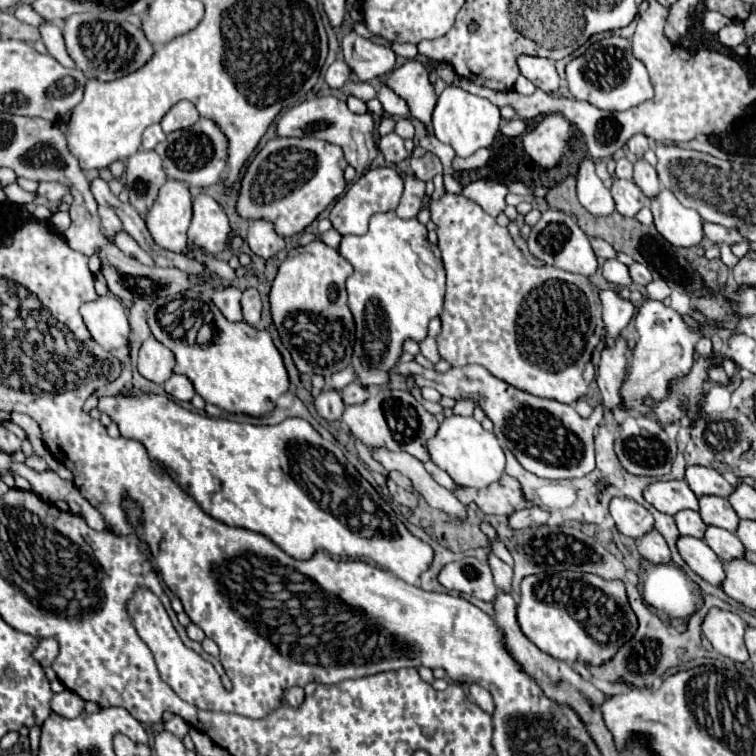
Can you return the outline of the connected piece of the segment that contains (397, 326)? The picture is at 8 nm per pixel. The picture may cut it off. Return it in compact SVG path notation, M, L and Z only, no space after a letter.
M390 210L390 212L376 212L370 218L368 234L344 236L338 252L354 266L354 274L346 280L348 304L356 320L356 344L352 366L362 384L366 386L386 384L390 378L388 372L402 354L402 342L406 338L414 338L416 342L420 342L426 336L428 322L442 314L446 278L440 250L436 244L428 240L428 230L424 224L420 224L418 218L402 220L396 216L394 210Z

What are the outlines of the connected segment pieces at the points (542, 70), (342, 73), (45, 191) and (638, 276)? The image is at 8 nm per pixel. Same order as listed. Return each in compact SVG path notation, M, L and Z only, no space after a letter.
M520 54L516 62L518 62L518 68L520 68L520 74L526 76L536 88L540 88L544 92L558 90L560 78L558 78L558 72L556 72L552 60L540 58L540 56Z
M336 60L326 72L326 82L330 88L342 88L346 82L350 82L350 76L352 76L350 66L344 60Z
M40 182L38 184L38 190L36 190L36 196L48 200L48 202L60 202L60 198L68 192L66 186L58 184L58 182Z
M632 262L628 266L628 272L630 272L630 278L634 280L634 284L638 284L638 286L646 286L648 282L652 282L652 274L650 274L650 270L644 264Z

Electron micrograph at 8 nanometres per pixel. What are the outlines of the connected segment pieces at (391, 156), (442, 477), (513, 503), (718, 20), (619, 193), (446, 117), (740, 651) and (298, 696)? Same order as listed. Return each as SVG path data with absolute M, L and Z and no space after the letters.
M390 132L388 136L382 136L378 142L378 148L384 154L386 162L390 162L390 164L398 164L408 156L408 152L404 148L404 140L400 136L396 136L394 132Z
M430 460L428 462L424 462L424 468L426 468L426 472L438 482L438 484L442 484L444 488L448 488L448 490L452 490L454 488L454 482L448 478L448 474L444 474L438 466L434 466Z
M502 476L498 482L494 482L492 486L484 488L484 490L476 490L476 488L464 488L464 486L456 486L454 494L460 502L470 504L476 502L486 514L500 514L500 516L508 516L514 510L522 510L522 508L530 508L532 504L528 504L522 498L520 492L520 484L510 478L510 476Z
M714 10L706 12L704 18L702 18L702 26L704 26L704 30L708 30L710 34L716 34L716 32L718 32L722 26L726 26L728 22L732 22L732 20L724 18L720 12L714 12Z
M616 178L610 192L616 202L616 210L622 216L636 216L638 210L644 206L644 194L632 180Z
M448 86L438 98L438 104L432 116L432 126L434 126L434 136L440 142L450 144L456 156L470 158L476 150L488 148L494 142L500 126L500 108L486 98L474 96L456 86Z
M710 608L704 622L702 622L702 634L710 640L712 648L736 662L748 660L748 650L744 646L744 628L746 622L734 612Z
M296 686L296 688L288 688L288 690L286 690L286 694L284 694L284 698L286 698L286 702L288 702L290 706L294 706L294 708L296 708L296 706L300 706L300 704L304 702L304 698L306 698L306 696L304 696L304 690Z

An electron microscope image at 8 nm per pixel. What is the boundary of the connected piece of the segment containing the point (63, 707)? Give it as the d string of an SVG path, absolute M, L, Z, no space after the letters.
M64 690L60 694L54 694L52 710L64 718L76 718L84 710L84 700L78 694Z

